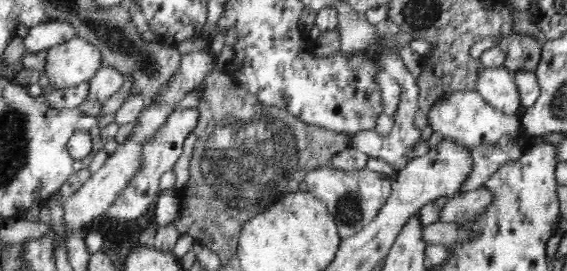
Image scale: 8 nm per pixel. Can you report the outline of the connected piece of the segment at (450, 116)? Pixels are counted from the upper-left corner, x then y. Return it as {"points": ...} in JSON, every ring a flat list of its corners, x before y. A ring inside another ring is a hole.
{"points":[[477,90,452,92,450,96,442,98,436,106,432,106,427,122,432,127,433,132,436,132,440,138,456,139,462,145,471,148,484,144,503,144,506,139,518,140,519,132,522,130,520,117,496,109,484,100]]}

